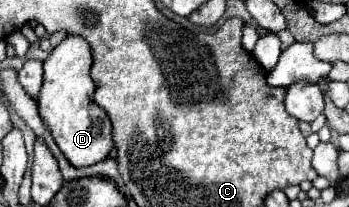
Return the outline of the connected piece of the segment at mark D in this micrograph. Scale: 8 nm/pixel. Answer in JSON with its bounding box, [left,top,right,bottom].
[37,35,113,167]

